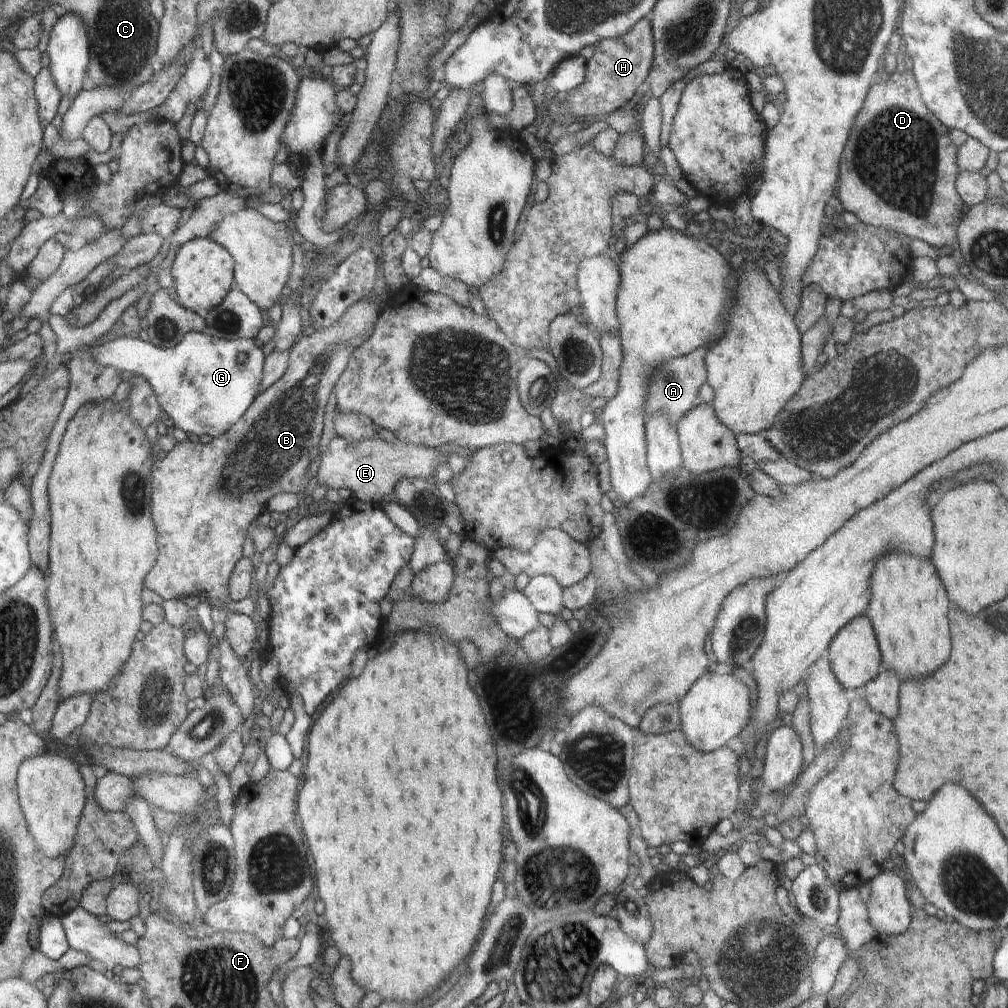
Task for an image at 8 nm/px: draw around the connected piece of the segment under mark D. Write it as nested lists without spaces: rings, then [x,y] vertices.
[[[894,71],[890,74],[888,80],[876,80],[869,86],[863,107],[856,115],[854,124],[849,132],[848,142],[845,144],[844,154],[842,154],[839,162],[839,187],[837,188],[837,198],[840,200],[845,211],[855,214],[860,222],[873,227],[882,227],[903,236],[906,241],[920,239],[936,248],[944,248],[945,245],[952,245],[957,235],[958,222],[960,218],[966,214],[966,204],[960,198],[959,192],[955,189],[955,182],[959,172],[961,171],[957,163],[957,146],[952,143],[949,135],[950,129],[947,129],[940,122],[935,114],[924,104],[919,93],[917,82],[912,71]]]

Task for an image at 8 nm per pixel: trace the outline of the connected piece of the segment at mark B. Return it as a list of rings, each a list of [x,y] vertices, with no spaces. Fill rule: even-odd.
[[[384,291],[374,298],[363,298],[348,307],[335,325],[322,327],[310,336],[302,333],[290,348],[287,371],[272,386],[257,394],[256,401],[236,425],[207,444],[194,444],[188,438],[177,442],[163,460],[154,463],[154,522],[158,522],[158,546],[162,546],[162,550],[160,558],[156,558],[158,566],[154,566],[146,577],[148,590],[156,592],[164,601],[185,600],[189,596],[229,599],[230,576],[237,562],[246,556],[246,535],[252,522],[270,510],[270,502],[274,502],[278,494],[292,492],[301,497],[306,488],[306,468],[318,454],[326,402],[332,386],[340,380],[354,351],[369,341],[378,317],[386,307],[388,295]],[[321,356],[326,356],[326,364],[314,378],[314,365]]]

